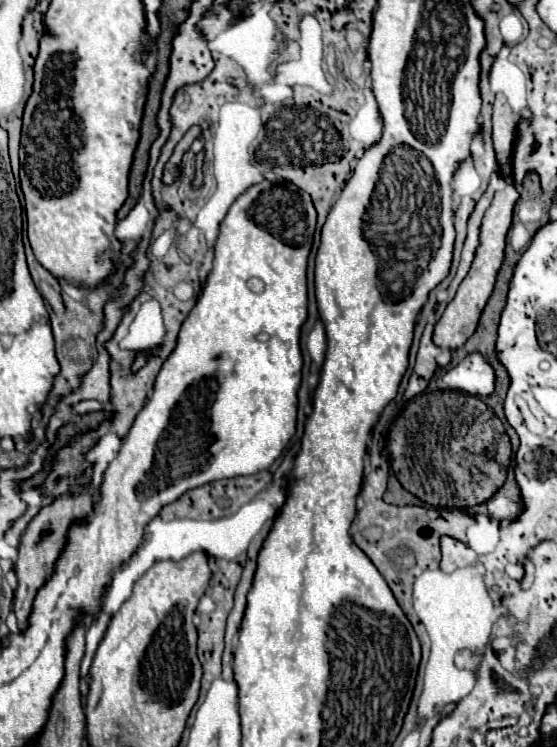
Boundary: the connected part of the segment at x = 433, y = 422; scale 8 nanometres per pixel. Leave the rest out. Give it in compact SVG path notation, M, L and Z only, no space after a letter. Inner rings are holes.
M508 246L506 260L498 272L494 292L480 316L476 332L464 346L466 350L480 352L494 368L494 376L496 376L494 392L483 399L485 404L478 396L470 396L458 390L424 392L406 404L406 408L394 422L390 430L390 438L388 438L390 464L400 482L394 476L390 476L388 490L384 494L386 502L398 504L398 506L404 506L404 504L422 506L422 502L426 502L438 508L460 508L460 510L472 508L474 513L479 514L486 514L488 510L488 514L496 520L512 520L512 516L520 512L520 500L515 500L520 499L520 490L512 474L506 477L510 458L512 458L512 446L506 433L516 433L506 420L503 410L506 388L508 388L508 374L502 368L502 364L496 360L496 350L494 350L500 312L506 304L508 284L510 284L512 270L518 258L520 254L516 254ZM494 494L502 496L492 498ZM482 502L486 503L482 504Z

